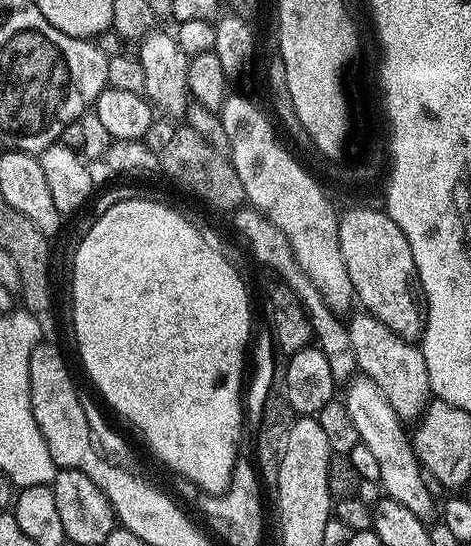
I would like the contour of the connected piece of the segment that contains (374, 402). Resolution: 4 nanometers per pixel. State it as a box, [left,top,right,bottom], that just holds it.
[344,375,436,519]

